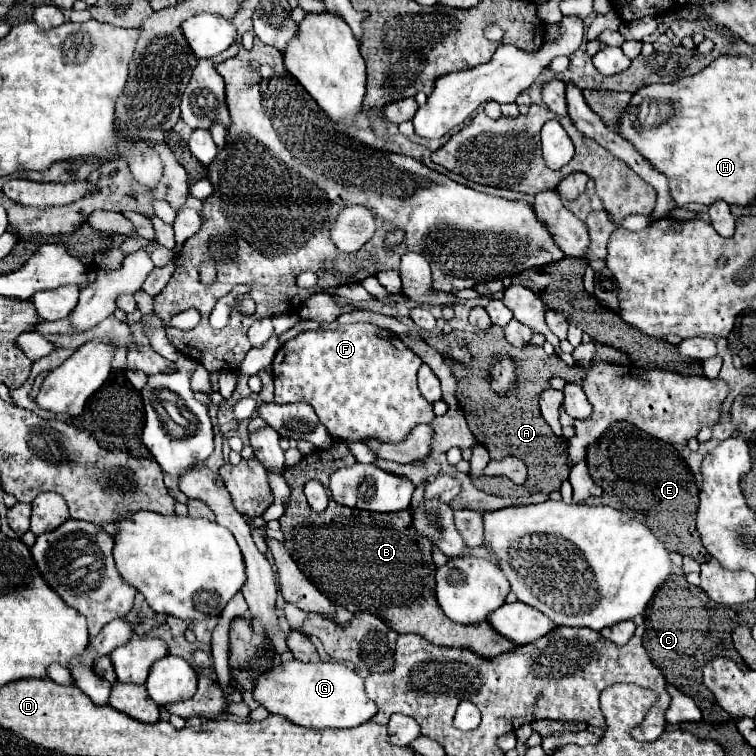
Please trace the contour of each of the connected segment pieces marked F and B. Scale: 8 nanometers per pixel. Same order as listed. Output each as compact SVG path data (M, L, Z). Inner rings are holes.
M349 324L303 332L285 342L271 364L277 404L307 402L333 438L381 438L399 442L417 424L431 422L433 404L417 388L421 358L401 338L373 324Z
M335 442L329 450L315 450L299 464L285 470L285 480L291 488L285 514L279 518L285 534L285 548L297 562L301 572L335 604L341 604L353 614L375 614L397 634L419 634L431 644L469 648L485 658L493 658L515 644L501 638L487 622L457 624L445 616L435 600L435 564L431 560L433 544L421 538L409 522L409 510L379 514L367 510L345 508L329 500L325 512L317 514L309 508L303 486L309 478L329 486L331 472L351 466L355 456L343 442ZM323 530L347 532L323 532Z

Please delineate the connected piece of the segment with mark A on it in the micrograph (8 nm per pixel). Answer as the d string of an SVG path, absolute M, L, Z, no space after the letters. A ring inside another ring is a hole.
M491 326L487 332L471 332L471 330L453 330L451 334L439 334L425 338L432 347L450 358L451 346L467 346L471 352L471 364L451 362L453 374L457 376L459 388L459 404L467 416L467 424L475 436L475 440L485 446L491 454L491 460L503 460L505 456L517 456L527 466L527 480L523 486L517 486L509 480L509 484L475 484L479 490L497 496L525 496L531 492L553 492L559 490L561 482L569 478L569 466L565 462L567 442L557 438L549 424L543 420L539 410L539 394L549 388L549 380L553 376L561 376L571 380L575 374L575 366L567 366L559 356L547 356L541 346L513 346L505 340L505 330L499 326ZM493 354L509 354L517 362L517 388L507 396L493 394L489 386L489 368Z

